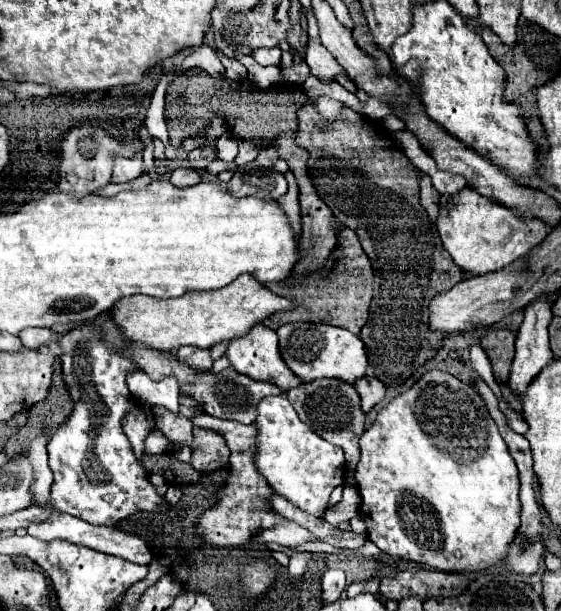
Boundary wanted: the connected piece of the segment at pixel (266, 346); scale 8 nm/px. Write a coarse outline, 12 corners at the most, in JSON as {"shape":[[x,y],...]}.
{"shape":[[256,323],[226,351],[232,367],[282,391],[302,385],[278,351],[274,329]]}

